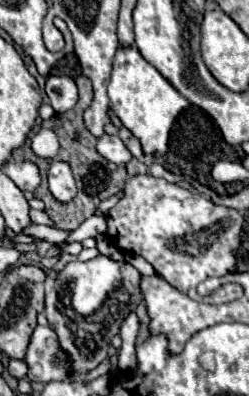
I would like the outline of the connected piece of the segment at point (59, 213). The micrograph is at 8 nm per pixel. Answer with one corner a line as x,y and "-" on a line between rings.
79,75
77,79
77,87
79,87
79,103
71,109
71,111
65,111
65,113
57,113
53,115
49,121
43,121
43,127
55,131
55,135
59,135
59,143
61,143
61,149
55,157
61,159
61,161
67,161
71,163
71,169
73,169
73,175
75,175
75,181
77,181
77,189
79,189
79,195
69,201
69,203
59,203
47,189
47,181
43,179
41,185
35,189
35,197
43,199
45,203
45,211
49,213
49,217
55,221
55,227
57,229
67,229
67,231
73,231
77,229
87,217
91,217
95,211
97,211
97,205
115,195
117,191
121,191
125,187
125,181
127,181
127,171
125,167
121,165
115,165
115,163
109,163
105,161
95,145
97,145
97,139
83,127
83,111
91,105
93,101
93,89
91,89
91,81
85,77
85,75

